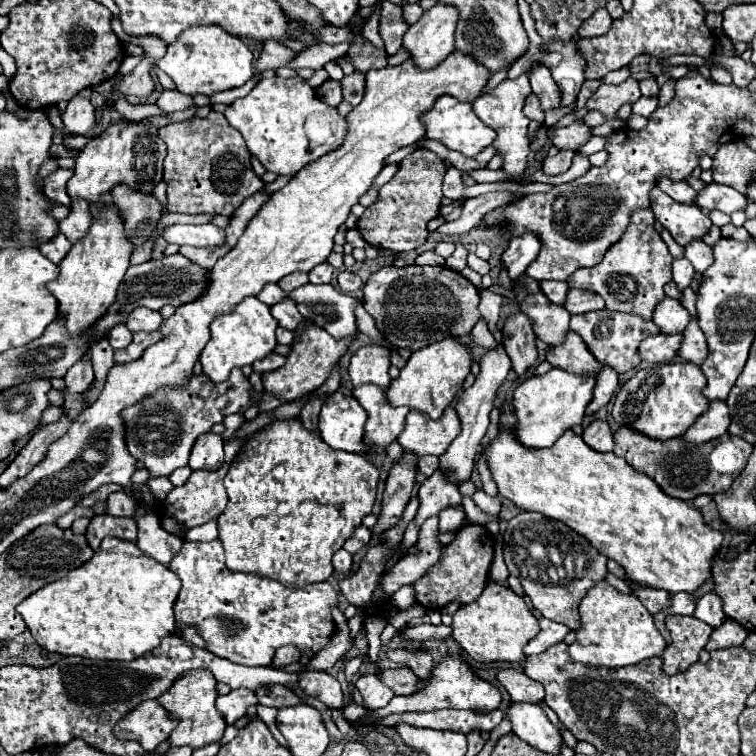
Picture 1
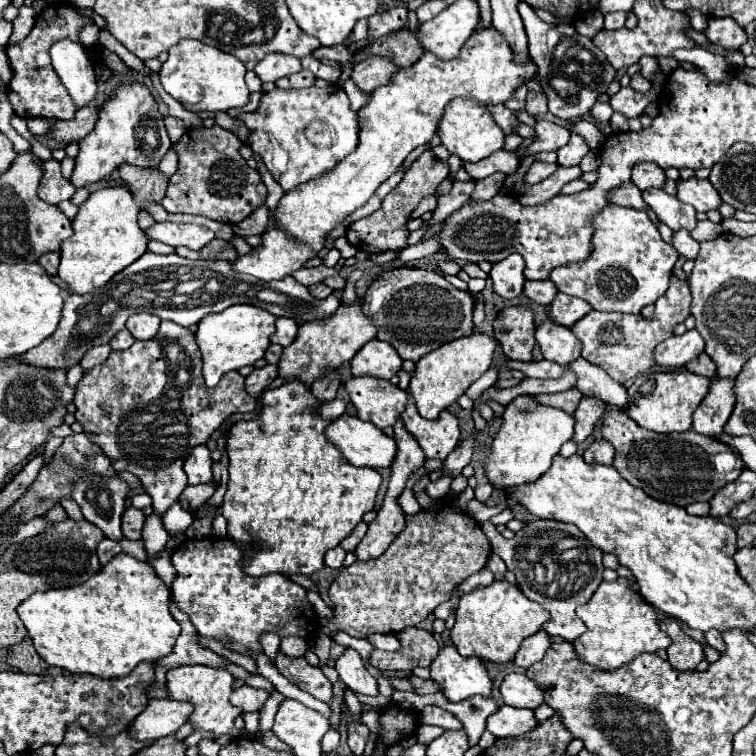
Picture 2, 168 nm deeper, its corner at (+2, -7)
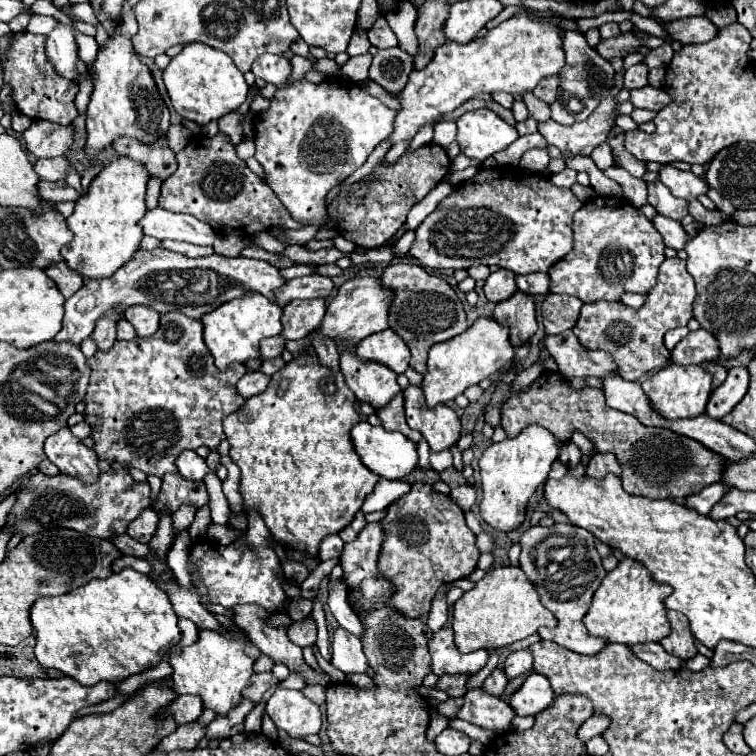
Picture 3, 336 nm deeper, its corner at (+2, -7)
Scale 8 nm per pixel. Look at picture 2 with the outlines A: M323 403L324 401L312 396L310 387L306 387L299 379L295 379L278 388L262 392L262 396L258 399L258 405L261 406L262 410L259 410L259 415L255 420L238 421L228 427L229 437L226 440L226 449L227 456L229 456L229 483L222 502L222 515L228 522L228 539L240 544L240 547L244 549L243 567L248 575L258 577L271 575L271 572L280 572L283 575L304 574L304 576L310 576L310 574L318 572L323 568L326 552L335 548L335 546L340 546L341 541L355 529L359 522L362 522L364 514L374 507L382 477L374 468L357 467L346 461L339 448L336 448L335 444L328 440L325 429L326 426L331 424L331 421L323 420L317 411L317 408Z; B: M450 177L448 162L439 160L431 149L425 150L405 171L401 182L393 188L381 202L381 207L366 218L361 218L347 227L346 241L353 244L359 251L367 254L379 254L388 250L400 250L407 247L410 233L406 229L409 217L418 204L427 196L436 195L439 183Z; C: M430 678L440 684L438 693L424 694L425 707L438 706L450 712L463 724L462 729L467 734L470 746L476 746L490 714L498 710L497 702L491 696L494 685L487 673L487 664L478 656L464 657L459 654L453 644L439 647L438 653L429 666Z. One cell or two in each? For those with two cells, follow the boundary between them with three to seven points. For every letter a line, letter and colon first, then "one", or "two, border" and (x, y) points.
A: one
B: one
C: two, border (441, 690), (443, 696), (449, 702), (458, 702), (475, 694), (490, 695)

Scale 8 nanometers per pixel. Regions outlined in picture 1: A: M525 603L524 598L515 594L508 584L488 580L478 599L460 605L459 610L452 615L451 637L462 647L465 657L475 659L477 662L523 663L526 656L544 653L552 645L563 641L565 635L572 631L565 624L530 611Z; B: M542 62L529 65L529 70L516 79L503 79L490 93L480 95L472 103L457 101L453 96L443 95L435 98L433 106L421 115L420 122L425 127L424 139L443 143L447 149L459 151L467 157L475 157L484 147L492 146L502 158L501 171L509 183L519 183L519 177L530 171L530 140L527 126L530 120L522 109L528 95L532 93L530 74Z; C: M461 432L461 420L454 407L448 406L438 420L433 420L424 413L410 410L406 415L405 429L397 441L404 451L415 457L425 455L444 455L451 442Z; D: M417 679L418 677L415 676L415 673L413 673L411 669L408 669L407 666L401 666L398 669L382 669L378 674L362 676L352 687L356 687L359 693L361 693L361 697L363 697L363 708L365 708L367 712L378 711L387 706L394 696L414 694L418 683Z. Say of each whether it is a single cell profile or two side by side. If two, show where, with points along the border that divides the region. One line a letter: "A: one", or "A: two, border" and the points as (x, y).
A: two, border (538, 615), (538, 630), (524, 646), (525, 656)
B: two, border (472, 103), (471, 107), (474, 114), (495, 133), (492, 145)
C: one
D: two, border (378, 674), (377, 677), (394, 695)

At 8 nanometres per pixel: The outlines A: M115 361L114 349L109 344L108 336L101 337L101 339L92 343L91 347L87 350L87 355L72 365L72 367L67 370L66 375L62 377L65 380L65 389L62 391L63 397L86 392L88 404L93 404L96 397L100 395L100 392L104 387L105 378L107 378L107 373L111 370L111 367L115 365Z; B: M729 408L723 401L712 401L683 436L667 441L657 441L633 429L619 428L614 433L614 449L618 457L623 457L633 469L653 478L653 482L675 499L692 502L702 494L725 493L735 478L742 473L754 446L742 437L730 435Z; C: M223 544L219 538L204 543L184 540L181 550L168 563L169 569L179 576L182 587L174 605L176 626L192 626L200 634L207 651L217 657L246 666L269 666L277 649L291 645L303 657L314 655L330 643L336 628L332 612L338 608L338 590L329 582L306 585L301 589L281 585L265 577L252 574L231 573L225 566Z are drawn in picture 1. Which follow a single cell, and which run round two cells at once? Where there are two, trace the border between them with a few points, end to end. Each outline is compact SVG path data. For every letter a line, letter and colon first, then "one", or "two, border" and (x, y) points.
A: two, border (87, 354), (93, 369), (93, 381), (85, 391)
B: two, border (727, 432), (700, 444), (689, 443), (682, 436)
C: one

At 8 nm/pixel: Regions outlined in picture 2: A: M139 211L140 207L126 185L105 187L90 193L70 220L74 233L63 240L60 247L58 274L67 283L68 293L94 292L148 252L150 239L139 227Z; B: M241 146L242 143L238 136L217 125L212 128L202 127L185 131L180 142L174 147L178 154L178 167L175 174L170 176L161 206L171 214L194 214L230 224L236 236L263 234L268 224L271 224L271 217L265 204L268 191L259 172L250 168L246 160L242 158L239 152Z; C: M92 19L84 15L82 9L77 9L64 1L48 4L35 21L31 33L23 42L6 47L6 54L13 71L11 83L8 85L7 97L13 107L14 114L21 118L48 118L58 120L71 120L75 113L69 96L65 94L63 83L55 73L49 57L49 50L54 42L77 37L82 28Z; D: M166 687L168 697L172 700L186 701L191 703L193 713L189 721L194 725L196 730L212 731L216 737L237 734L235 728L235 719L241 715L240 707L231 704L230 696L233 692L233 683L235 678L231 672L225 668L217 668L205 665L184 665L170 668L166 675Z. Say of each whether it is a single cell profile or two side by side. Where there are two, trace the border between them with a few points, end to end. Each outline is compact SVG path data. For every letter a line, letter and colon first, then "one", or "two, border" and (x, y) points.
A: one
B: two, border (265, 204), (260, 205), (246, 218), (232, 225)
C: one
D: one

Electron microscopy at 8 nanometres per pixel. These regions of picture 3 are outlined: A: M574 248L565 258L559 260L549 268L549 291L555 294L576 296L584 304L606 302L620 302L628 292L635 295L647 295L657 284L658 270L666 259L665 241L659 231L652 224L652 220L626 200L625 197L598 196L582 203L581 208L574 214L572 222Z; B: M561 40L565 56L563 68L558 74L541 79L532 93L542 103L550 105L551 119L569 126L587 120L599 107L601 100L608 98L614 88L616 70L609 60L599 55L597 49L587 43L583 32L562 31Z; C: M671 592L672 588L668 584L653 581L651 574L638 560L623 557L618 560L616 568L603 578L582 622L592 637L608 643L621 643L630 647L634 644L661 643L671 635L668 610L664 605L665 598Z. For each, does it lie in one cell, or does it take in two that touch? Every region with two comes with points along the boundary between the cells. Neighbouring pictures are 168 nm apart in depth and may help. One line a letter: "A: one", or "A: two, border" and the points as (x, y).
A: one
B: two, border (555, 75), (558, 77), (557, 93), (555, 99), (549, 104)
C: one

